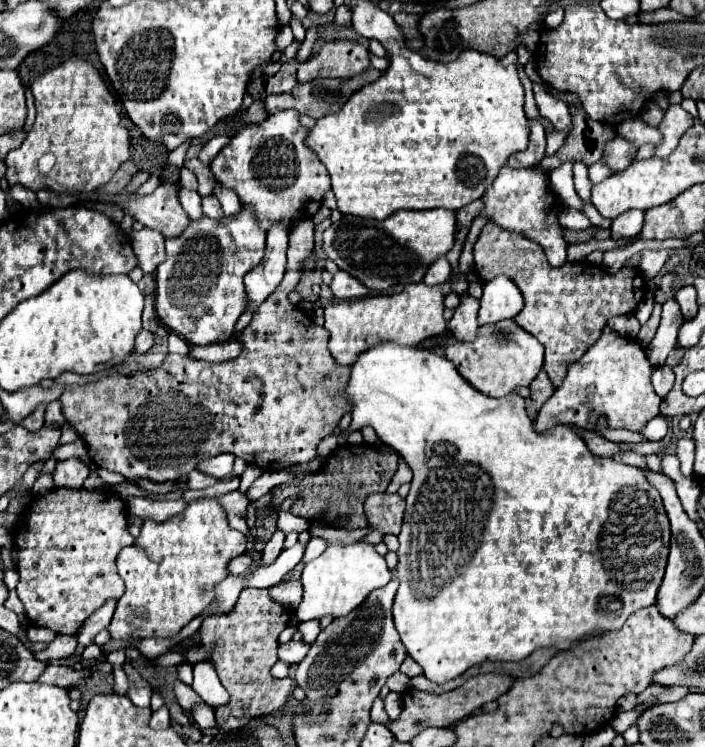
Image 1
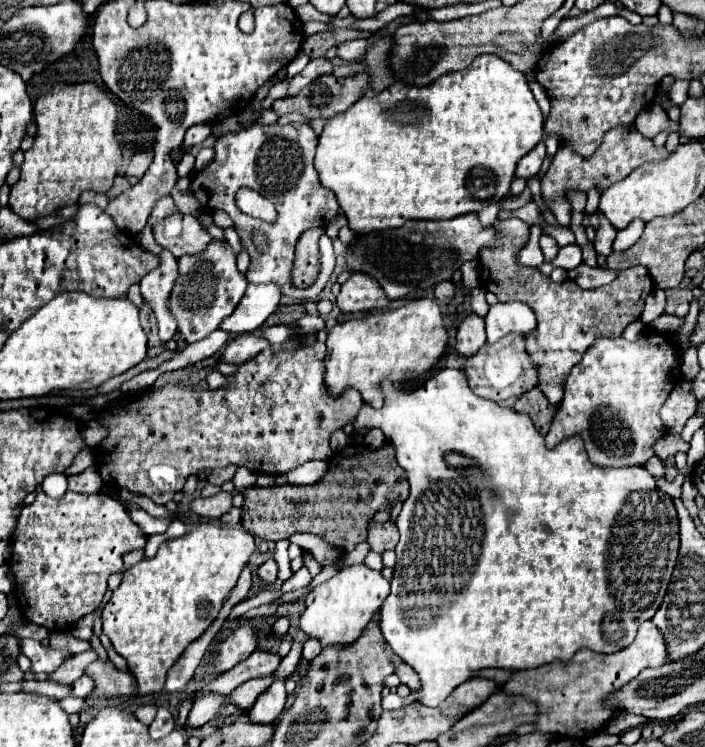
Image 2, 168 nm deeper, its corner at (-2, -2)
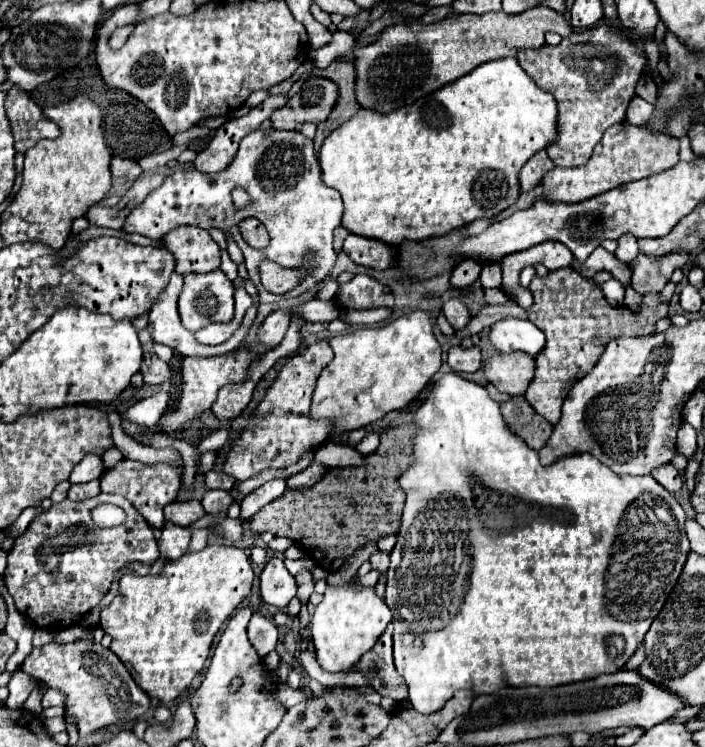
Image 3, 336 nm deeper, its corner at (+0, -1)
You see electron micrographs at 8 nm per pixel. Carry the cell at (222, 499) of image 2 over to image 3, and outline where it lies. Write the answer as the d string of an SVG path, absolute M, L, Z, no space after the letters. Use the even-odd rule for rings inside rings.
M199 500L171 502L163 508L163 512L165 512L165 520L171 524L177 524L177 526L191 526L193 522L197 522L205 514Z

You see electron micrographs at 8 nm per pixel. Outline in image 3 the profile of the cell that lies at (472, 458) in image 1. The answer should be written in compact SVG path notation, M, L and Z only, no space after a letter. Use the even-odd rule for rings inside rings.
M447 372L439 380L435 380L433 388L426 399L413 413L413 422L419 426L419 434L415 436L415 462L413 466L399 478L401 488L407 494L403 524L397 536L397 544L391 552L391 566L387 572L387 592L385 602L393 612L393 654L395 668L403 676L409 688L409 702L419 714L433 714L443 708L443 704L453 696L455 690L473 690L479 694L495 694L503 686L563 686L579 680L595 678L601 674L615 674L623 670L623 664L635 654L635 648L643 642L651 622L661 612L667 602L683 564L689 556L689 540L683 530L687 520L683 506L675 500L671 492L667 492L657 480L651 476L621 476L611 468L595 460L591 454L573 454L559 460L559 464L551 464L549 468L539 464L537 452L533 452L519 436L515 436L503 422L499 404L487 394L485 386L469 382L455 372ZM471 484L481 484L483 488L495 492L497 496L489 496L487 500L473 498ZM445 496L455 496L455 500L463 500L467 504L467 512L445 512Z

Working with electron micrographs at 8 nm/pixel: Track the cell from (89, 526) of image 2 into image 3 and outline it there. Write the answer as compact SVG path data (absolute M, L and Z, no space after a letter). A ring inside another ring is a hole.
M99 494L83 502L65 498L61 504L53 504L47 512L39 514L15 540L7 556L3 580L15 606L35 628L61 628L83 618L101 602L117 570L131 562L151 566L157 558L159 546L153 530L123 496ZM101 504L115 504L125 510L125 522L115 528L99 528L91 518L91 510Z

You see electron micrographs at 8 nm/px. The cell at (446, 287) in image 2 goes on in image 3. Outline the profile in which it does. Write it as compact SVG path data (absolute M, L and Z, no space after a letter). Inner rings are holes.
M449 298L449 300L445 302L443 314L445 314L445 318L449 320L449 324L451 324L455 330L463 330L463 328L469 324L469 320L471 320L471 314L469 314L467 306L465 306L461 300L457 300L457 298Z

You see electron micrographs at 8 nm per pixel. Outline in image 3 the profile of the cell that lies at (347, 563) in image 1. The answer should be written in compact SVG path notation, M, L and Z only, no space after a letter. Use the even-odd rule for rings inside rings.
M327 586L323 602L315 608L309 624L309 636L315 644L317 662L327 672L345 672L355 666L365 652L369 652L385 626L391 622L391 610L373 588Z

